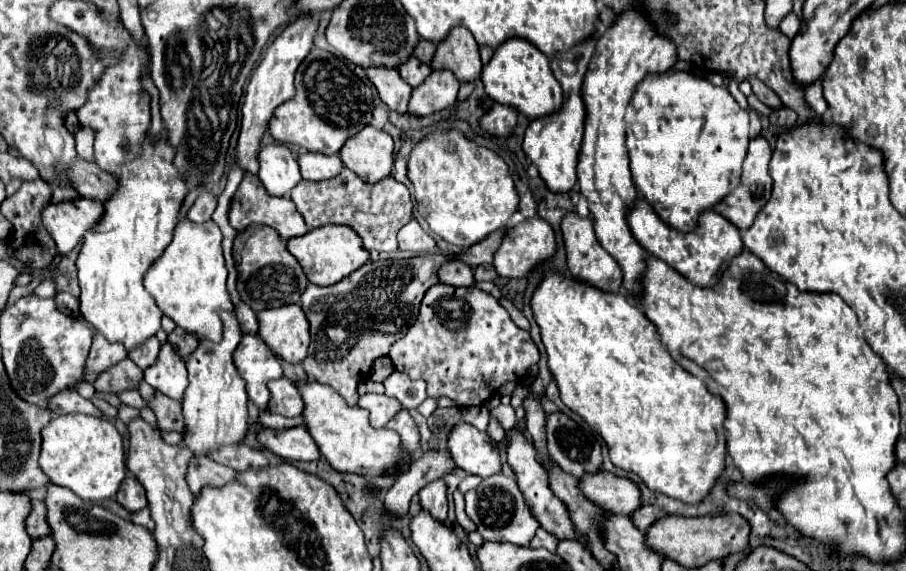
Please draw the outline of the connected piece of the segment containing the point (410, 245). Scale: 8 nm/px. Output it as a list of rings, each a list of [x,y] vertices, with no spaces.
[[[412,219],[408,225],[404,225],[398,233],[398,243],[402,251],[414,251],[414,253],[428,253],[436,247],[436,241],[422,231],[416,219]]]

